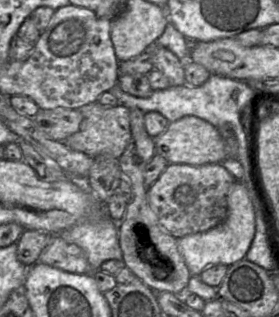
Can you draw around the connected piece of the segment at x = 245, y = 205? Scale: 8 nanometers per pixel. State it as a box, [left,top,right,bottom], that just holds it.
[178,181,255,276]

